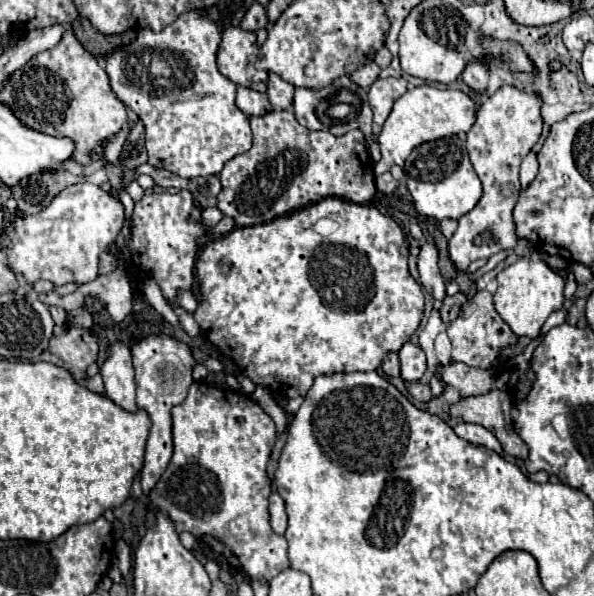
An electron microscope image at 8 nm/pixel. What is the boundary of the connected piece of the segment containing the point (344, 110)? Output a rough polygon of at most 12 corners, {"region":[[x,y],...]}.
{"region":[[340,77],[320,91],[298,87],[294,113],[306,129],[362,129],[374,163],[366,89]]}

